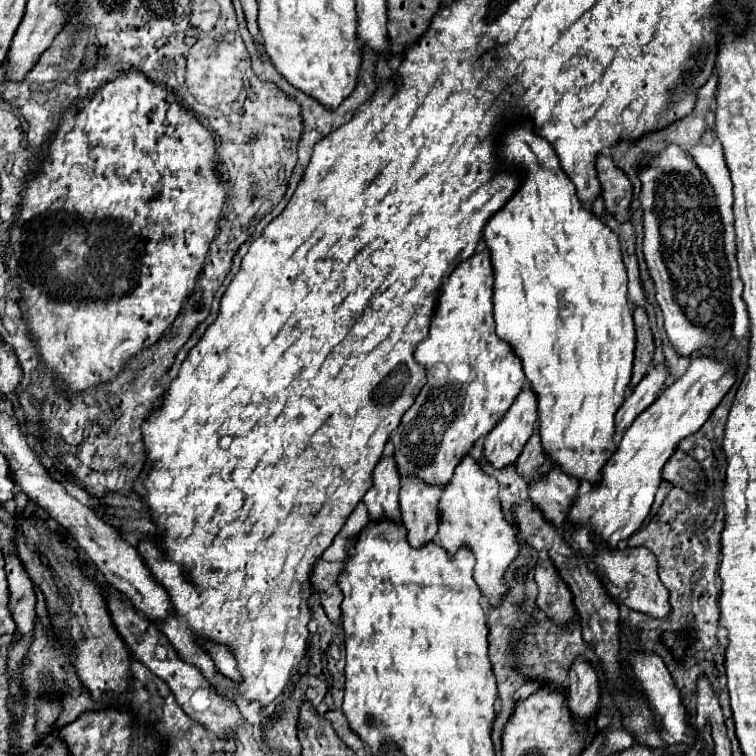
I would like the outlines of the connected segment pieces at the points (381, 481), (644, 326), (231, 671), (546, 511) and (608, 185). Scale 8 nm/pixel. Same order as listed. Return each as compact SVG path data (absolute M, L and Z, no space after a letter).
M393 456L381 458L373 470L373 488L363 496L369 508L369 520L401 520L399 512L399 470Z
M637 308L633 318L635 318L635 332L637 332L637 348L635 348L635 362L633 362L633 378L629 386L635 386L647 374L653 358L653 350L655 350L645 310Z
M203 644L205 648L207 648L207 652L211 654L211 658L215 660L215 666L217 666L217 670L221 672L221 674L225 674L227 678L231 678L231 680L239 680L241 676L239 676L239 672L237 672L237 664L235 664L235 658L231 656L231 652L229 652L229 648L227 646L215 646L215 644Z
M553 466L547 474L535 476L529 482L529 498L543 512L543 516L555 526L563 528L567 510L573 504L579 490L579 480L565 474L559 466Z
M604 154L598 156L596 169L606 210L609 210L621 222L629 220L631 218L629 214L631 182L623 171L615 166L612 158Z

